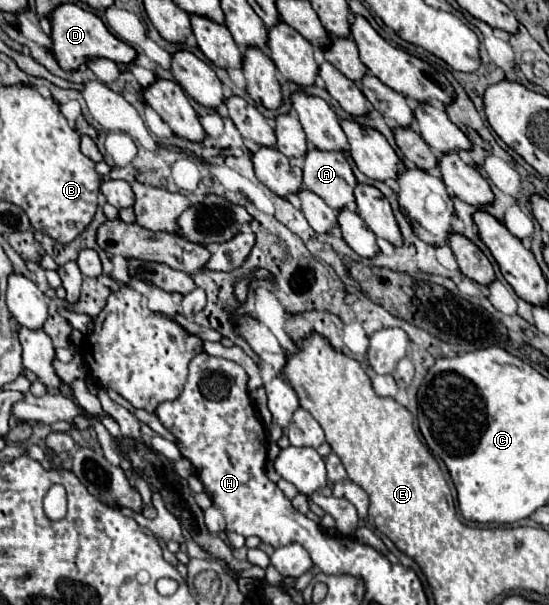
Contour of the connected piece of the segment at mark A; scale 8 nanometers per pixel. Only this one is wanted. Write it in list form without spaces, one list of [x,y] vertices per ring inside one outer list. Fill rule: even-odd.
[[[309,149],[303,167],[305,189],[319,195],[329,207],[341,211],[343,207],[355,207],[353,189],[357,179],[343,153]]]

